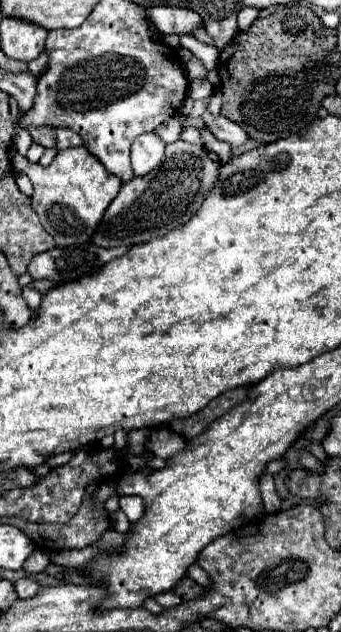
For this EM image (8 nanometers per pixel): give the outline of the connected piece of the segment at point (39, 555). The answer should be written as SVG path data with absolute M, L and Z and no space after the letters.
M35 550L31 554L31 558L27 558L27 562L23 564L23 568L29 572L29 574L37 574L37 572L43 572L45 568L49 566L49 556L41 550Z

